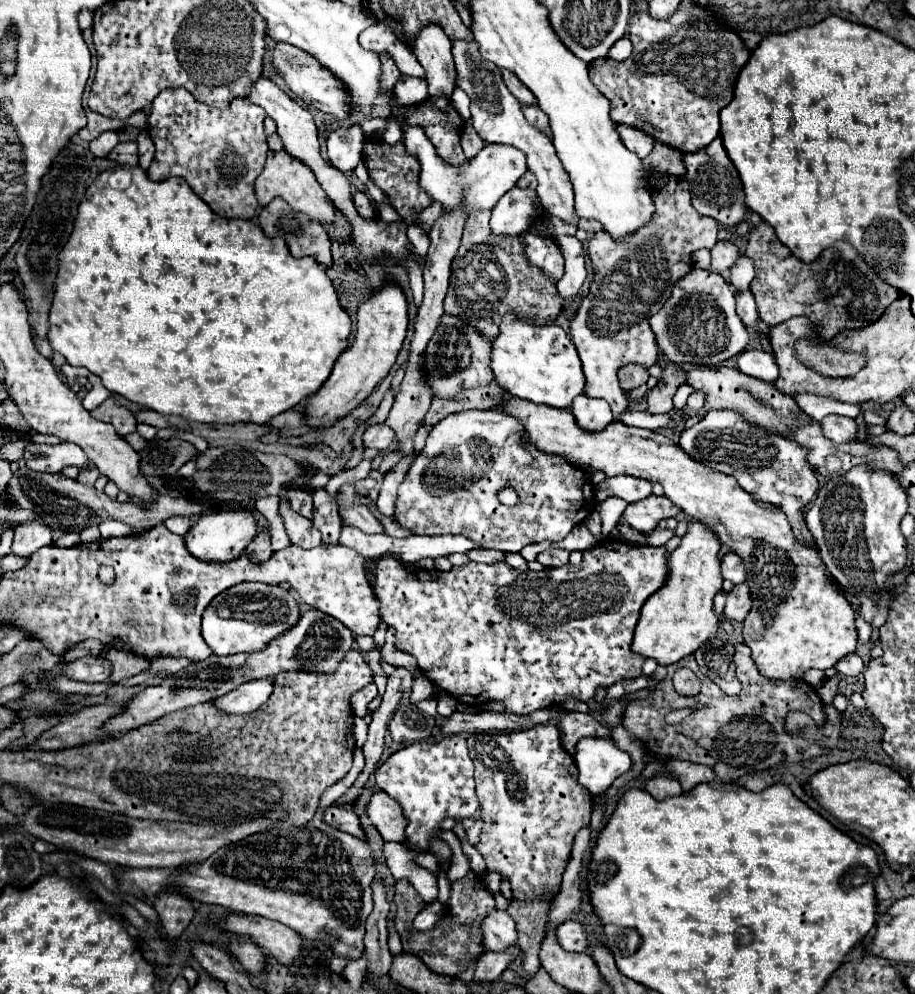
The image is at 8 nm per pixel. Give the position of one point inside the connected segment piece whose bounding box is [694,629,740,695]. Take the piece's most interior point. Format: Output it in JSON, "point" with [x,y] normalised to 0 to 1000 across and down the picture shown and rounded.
{"point":[780,662]}

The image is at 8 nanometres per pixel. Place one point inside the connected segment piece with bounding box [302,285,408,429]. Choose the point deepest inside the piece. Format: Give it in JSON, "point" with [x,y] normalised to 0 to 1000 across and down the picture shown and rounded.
{"point":[416,329]}

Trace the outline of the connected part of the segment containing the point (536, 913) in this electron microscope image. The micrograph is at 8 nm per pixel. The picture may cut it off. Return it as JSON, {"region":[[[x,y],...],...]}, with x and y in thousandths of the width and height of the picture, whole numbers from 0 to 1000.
{"region":[[[560,904],[555,910],[555,919],[564,927],[566,937],[566,951],[573,957],[573,977],[586,979],[590,975],[590,949],[597,941],[597,929],[599,929],[599,916],[601,916],[601,904],[595,906],[579,906],[566,908],[566,904]]]}

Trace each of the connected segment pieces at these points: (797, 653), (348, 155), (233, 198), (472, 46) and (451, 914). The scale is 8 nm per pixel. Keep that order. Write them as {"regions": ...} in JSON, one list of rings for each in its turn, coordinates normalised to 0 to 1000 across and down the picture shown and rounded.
{"regions":[[[[562,399],[546,407],[549,413],[573,426],[577,442],[595,456],[614,458],[621,466],[632,470],[656,472],[662,480],[684,476],[710,486],[721,486],[734,506],[756,522],[774,528],[789,548],[811,560],[824,605],[813,625],[811,639],[813,647],[822,653],[828,675],[837,683],[877,683],[879,675],[911,671],[916,663],[933,657],[938,641],[929,607],[903,582],[903,568],[894,554],[879,550],[866,538],[863,526],[850,510],[824,504],[800,478],[758,464],[741,446],[717,434],[671,424],[660,434],[640,436],[619,411],[584,407]]],[[[391,126],[369,128],[358,136],[358,160],[361,164],[380,174],[396,162],[396,144],[398,132]]],[[[203,90],[177,92],[162,116],[162,136],[170,146],[168,162],[162,170],[164,182],[201,178],[210,192],[227,208],[249,220],[275,220],[282,210],[278,182],[286,174],[293,144],[289,134],[286,108],[271,100],[256,100],[247,110],[234,110],[212,100]]],[[[498,39],[494,41],[494,55],[496,55],[496,67],[498,67],[498,88],[509,92],[509,96],[516,102],[516,126],[520,134],[531,144],[551,144],[551,146],[570,150],[577,158],[577,170],[588,178],[588,198],[592,202],[595,212],[601,216],[610,216],[616,222],[630,226],[632,218],[627,214],[627,194],[623,188],[623,180],[605,152],[601,138],[579,128],[579,124],[573,120],[568,112],[566,100],[562,100],[562,96],[553,90],[546,69],[540,63],[527,59],[522,51],[522,43]]],[[[514,876],[507,884],[494,888],[492,904],[487,908],[487,921],[474,931],[472,937],[459,939],[450,933],[450,925],[457,921],[457,916],[461,916],[461,912],[466,912],[466,906],[457,902],[457,898],[448,890],[448,886],[433,888],[431,908],[433,908],[433,935],[439,943],[442,957],[457,961],[466,969],[468,975],[472,975],[474,979],[481,979],[481,981],[490,981],[490,983],[498,983],[498,981],[507,979],[511,969],[522,959],[527,959],[527,951],[525,951],[527,941],[522,937],[516,937],[516,931],[525,931],[529,921],[542,912],[540,900],[536,896],[531,896],[531,890],[518,876]]]]}

